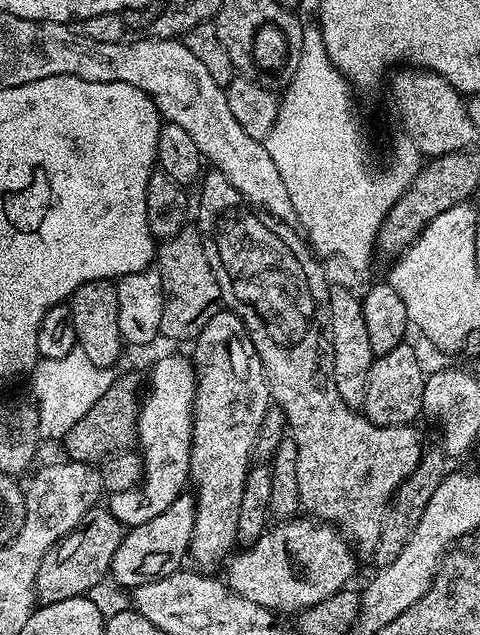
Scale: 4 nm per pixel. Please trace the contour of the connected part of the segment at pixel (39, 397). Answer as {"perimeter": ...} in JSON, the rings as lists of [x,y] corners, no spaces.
{"perimeter":[[[78,347],[65,355],[65,359],[40,360],[29,377],[35,388],[33,401],[37,406],[40,438],[64,437],[69,427],[73,427],[73,423],[77,423],[77,419],[81,419],[81,415],[85,415],[85,411],[89,411],[89,407],[93,407],[93,403],[105,395],[105,391],[109,391],[115,379],[112,372],[112,368],[94,365],[89,355],[85,355],[85,351]]]}

